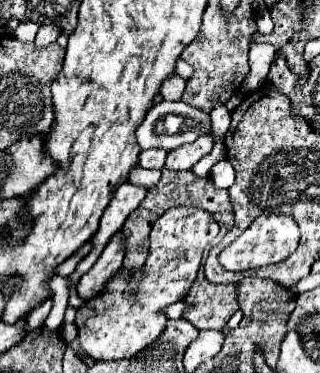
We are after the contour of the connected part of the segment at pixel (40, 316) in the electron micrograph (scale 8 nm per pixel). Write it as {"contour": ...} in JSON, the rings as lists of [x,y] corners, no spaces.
{"contour":[[[51,299],[45,300],[41,306],[35,308],[28,314],[26,318],[25,331],[29,333],[33,330],[39,328],[39,326],[43,326],[50,310],[51,310],[52,302]]]}

